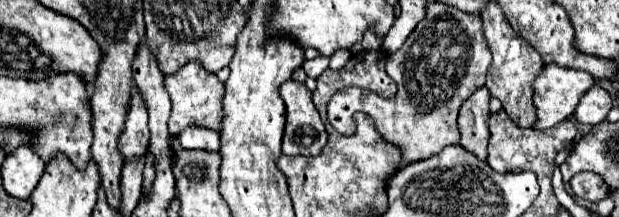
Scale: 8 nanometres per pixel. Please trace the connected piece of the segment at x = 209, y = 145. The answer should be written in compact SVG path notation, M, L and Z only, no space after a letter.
M188 127L178 135L178 143L184 149L204 149L204 151L220 151L220 135L214 131L206 131L200 127Z

